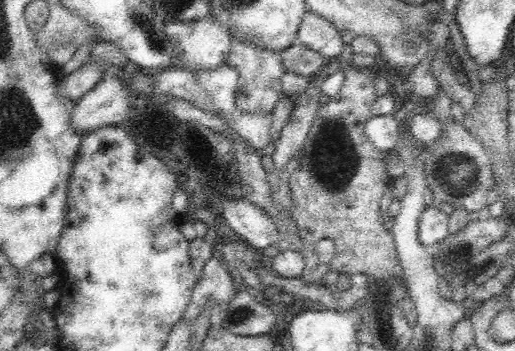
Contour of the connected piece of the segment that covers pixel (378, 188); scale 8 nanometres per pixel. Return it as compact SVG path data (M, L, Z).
M343 61L345 72L341 89L329 96L312 121L311 129L305 137L303 147L299 149L300 165L290 175L288 187L291 198L291 217L295 220L298 234L303 241L314 245L323 238L333 239L335 253L331 261L331 270L337 273L362 273L374 279L389 279L395 275L398 257L394 237L383 226L379 204L387 188L391 188L392 177L385 175L385 159L388 152L377 149L365 135L364 127L372 116L372 105L378 98L375 92L376 74L370 69L357 69Z

